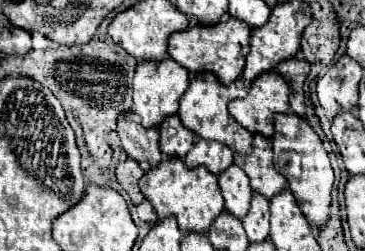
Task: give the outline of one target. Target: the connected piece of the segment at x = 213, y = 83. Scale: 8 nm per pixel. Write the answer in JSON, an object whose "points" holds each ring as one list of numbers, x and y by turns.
{"points":[[198,72,198,74,192,76,188,90,186,90,184,96,180,98,178,116,182,118,184,126,190,128,190,130,194,130,200,138,226,142,226,146,230,146,234,152,250,154,254,134,250,134,242,124,234,122,234,118,232,118,230,112,228,112,228,102,230,102,230,98,242,98,242,94,246,94,242,82,240,82,240,84,238,84,238,82,232,82,230,86,226,86,226,84,222,84,212,72]]}

